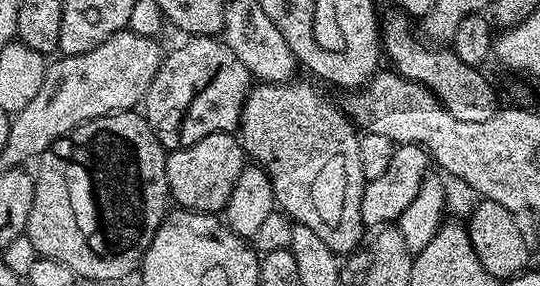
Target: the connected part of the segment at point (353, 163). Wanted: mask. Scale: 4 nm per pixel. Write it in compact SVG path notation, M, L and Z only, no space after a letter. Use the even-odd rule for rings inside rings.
M257 82L244 102L244 112L240 118L238 138L249 160L263 167L268 180L272 182L274 197L279 210L289 219L314 229L326 245L338 257L347 257L361 246L366 234L362 221L362 193L365 177L362 160L358 158L360 135L351 119L339 106L323 99L308 83Z

